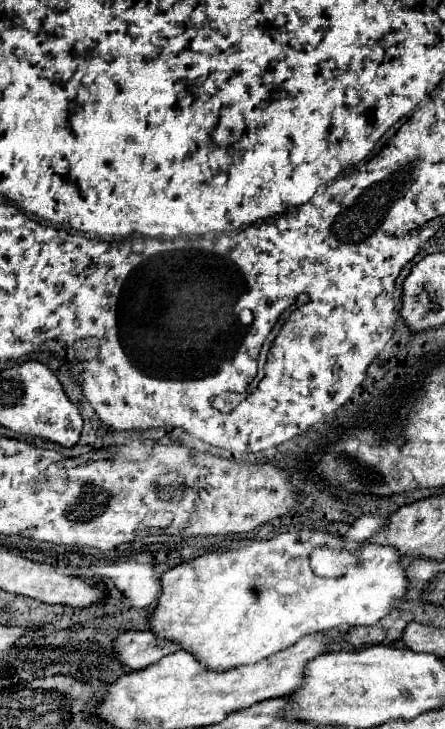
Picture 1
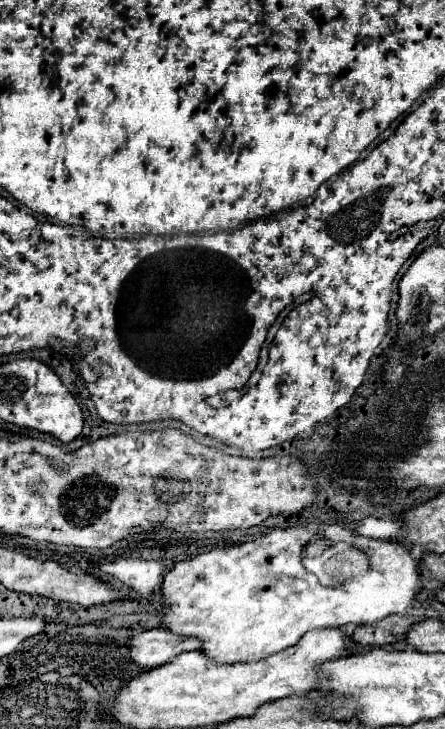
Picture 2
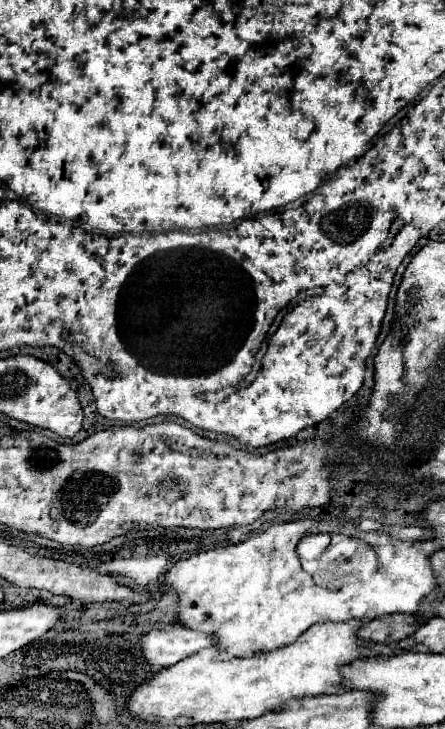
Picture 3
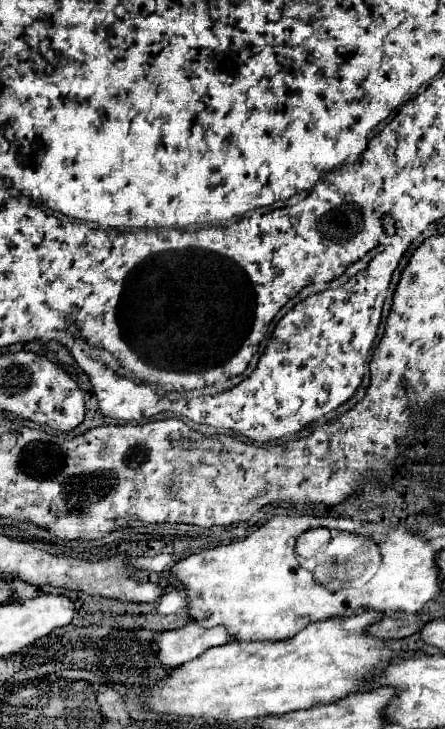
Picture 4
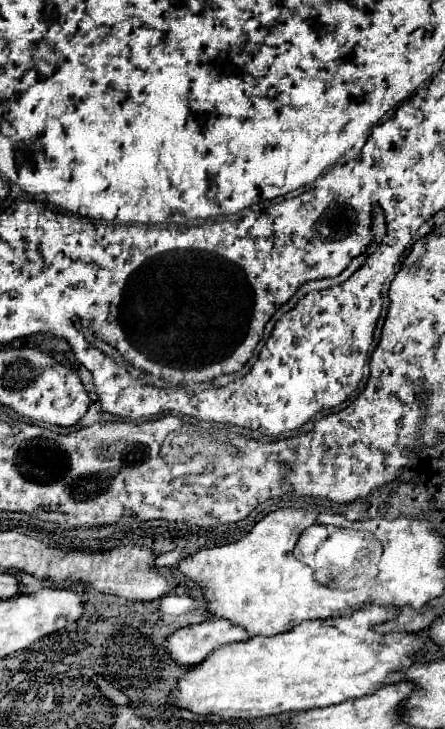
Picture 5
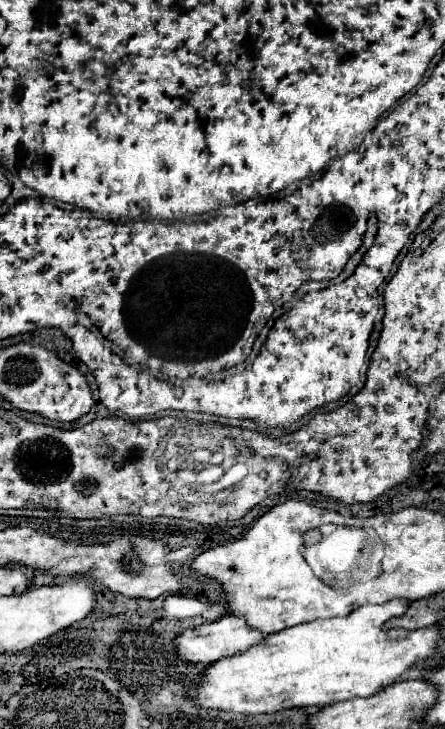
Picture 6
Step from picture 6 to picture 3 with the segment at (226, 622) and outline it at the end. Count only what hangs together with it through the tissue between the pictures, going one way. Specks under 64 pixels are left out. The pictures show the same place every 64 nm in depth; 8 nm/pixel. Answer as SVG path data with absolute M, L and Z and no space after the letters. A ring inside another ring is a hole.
M182 626L150 630L140 640L142 640L140 642L142 656L154 668L172 666L178 660L214 644L212 636Z

